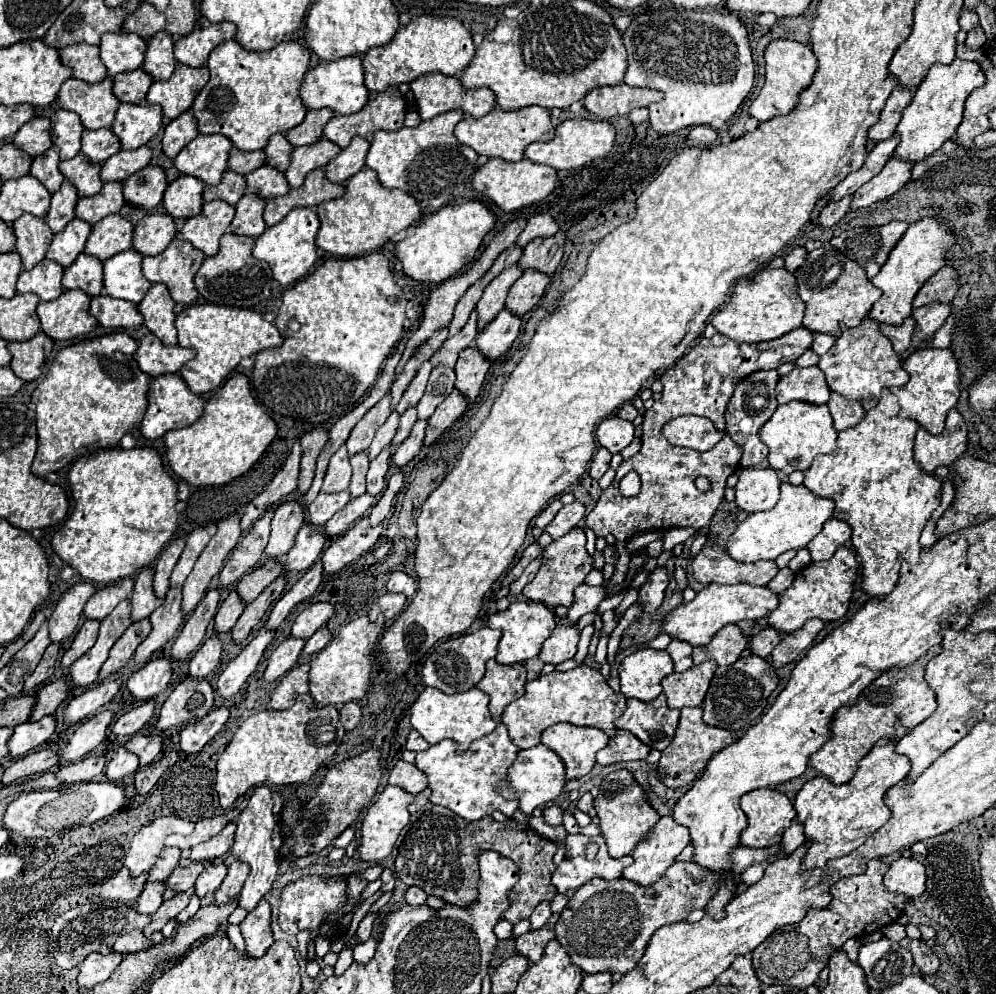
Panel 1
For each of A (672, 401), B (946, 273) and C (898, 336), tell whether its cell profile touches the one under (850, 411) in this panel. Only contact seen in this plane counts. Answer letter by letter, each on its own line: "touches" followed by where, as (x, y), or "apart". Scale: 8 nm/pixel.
A: apart
B: apart
C: apart

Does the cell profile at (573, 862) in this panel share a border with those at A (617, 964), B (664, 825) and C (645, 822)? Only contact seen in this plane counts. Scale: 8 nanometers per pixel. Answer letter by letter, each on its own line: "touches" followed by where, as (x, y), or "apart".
A: touches (595, 877)
B: touches (629, 865)
C: touches (608, 850)

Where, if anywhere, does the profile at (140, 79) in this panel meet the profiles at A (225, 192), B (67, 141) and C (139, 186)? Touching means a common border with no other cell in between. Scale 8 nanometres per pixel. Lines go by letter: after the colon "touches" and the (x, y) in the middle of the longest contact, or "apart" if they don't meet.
A: apart
B: apart
C: apart

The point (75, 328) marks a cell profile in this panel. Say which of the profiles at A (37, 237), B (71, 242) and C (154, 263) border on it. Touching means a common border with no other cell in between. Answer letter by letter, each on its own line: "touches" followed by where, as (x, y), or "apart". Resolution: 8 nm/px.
A: apart
B: apart
C: apart

